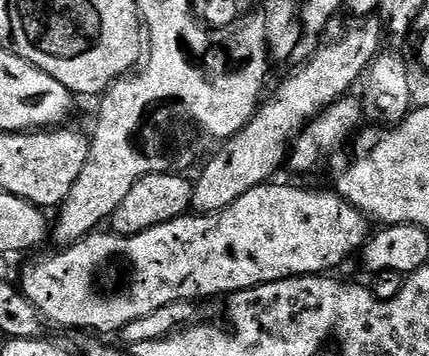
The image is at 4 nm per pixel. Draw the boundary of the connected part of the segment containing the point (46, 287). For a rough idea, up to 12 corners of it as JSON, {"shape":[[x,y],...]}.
{"shape":[[336,191],[94,231],[31,262],[48,324],[109,335],[328,274],[371,236]]}

